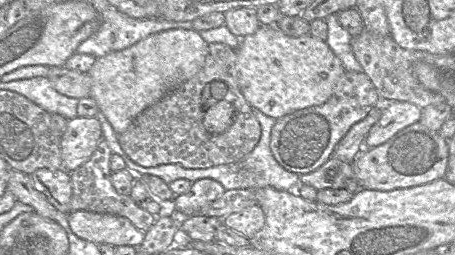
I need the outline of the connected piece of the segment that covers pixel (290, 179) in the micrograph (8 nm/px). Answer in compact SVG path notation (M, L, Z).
M252 108L252 113L261 127L260 139L254 149L235 163L229 165L217 165L206 169L184 168L178 164L162 164L156 167L143 167L138 165L123 151L118 140L118 135L101 111L97 113L96 118L101 124L102 138L107 141L113 153L116 153L123 158L126 168L129 169L132 174L135 174L137 178L147 174L154 175L161 178L167 184L170 184L177 179L186 179L191 182L195 182L199 179L209 178L219 182L226 191L232 189L257 190L265 187L273 187L279 191L294 191L294 189L301 183L300 175L284 169L274 158L270 149L271 131L276 120L266 116L256 108Z

